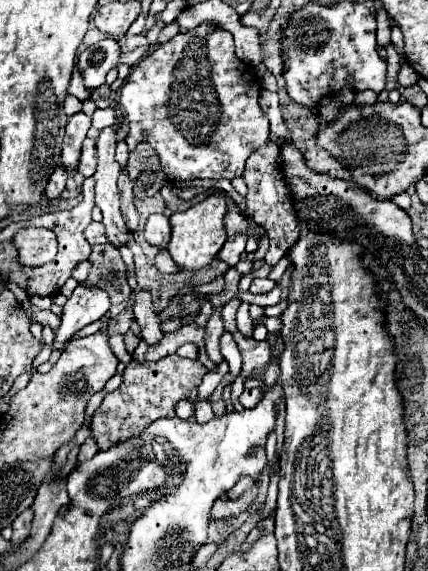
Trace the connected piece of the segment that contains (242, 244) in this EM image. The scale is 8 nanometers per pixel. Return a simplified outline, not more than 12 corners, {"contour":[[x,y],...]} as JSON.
{"contour":[[246,234],[230,236],[218,260],[236,266],[246,248]]}

